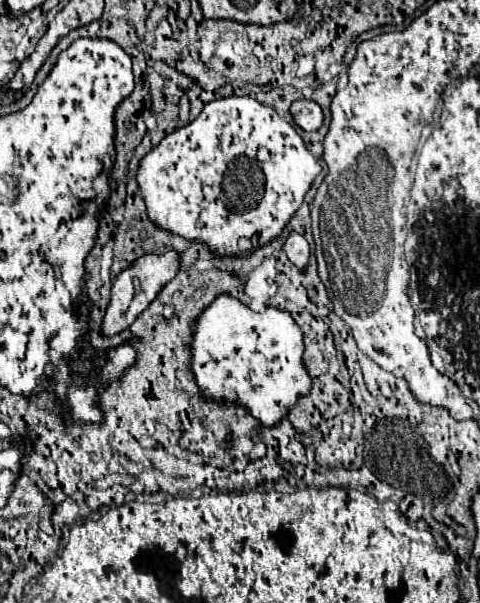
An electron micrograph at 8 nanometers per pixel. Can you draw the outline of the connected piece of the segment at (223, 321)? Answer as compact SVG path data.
M222 292L216 300L204 308L200 320L196 320L192 328L190 340L190 368L194 380L202 392L206 402L224 402L224 404L240 404L248 414L258 420L260 426L272 428L286 420L290 410L298 404L302 396L312 392L312 378L304 368L304 334L300 326L288 316L288 312L272 308L264 312L252 312L244 302L232 298L230 294Z

